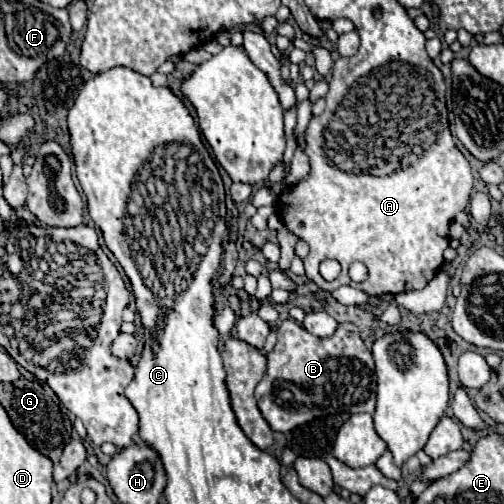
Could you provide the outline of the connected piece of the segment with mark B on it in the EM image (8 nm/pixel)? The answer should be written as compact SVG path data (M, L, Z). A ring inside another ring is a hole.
M290 319L282 325L278 325L278 343L276 343L274 351L276 353L266 355L268 369L256 387L258 407L274 431L288 433L294 427L308 423L312 417L324 417L324 415L336 415L336 413L374 413L374 407L376 407L374 361L372 361L370 349L366 349L364 341L360 339L360 331L356 325L342 323L338 327L338 331L334 333L334 337L320 339ZM294 387L296 387L296 391L300 391L302 401L296 401Z

